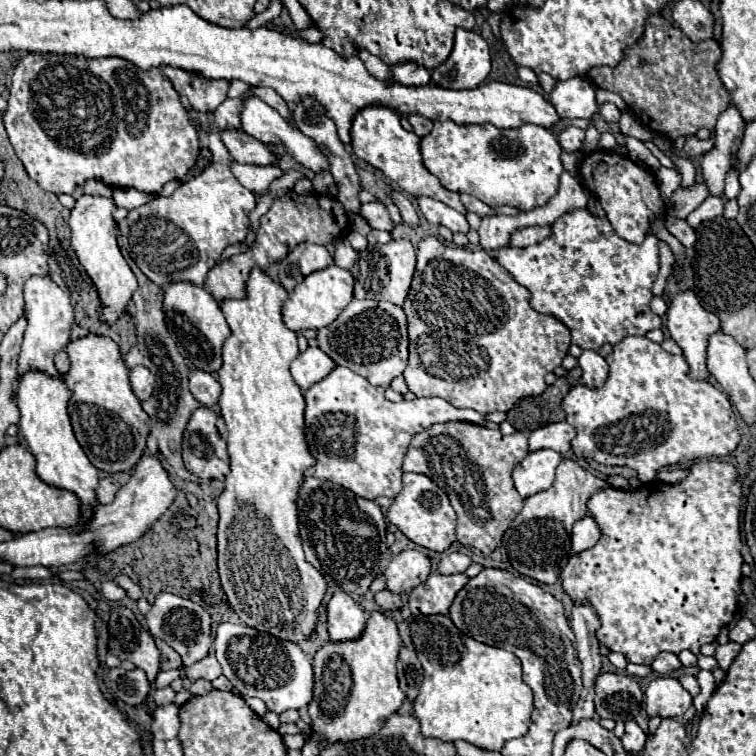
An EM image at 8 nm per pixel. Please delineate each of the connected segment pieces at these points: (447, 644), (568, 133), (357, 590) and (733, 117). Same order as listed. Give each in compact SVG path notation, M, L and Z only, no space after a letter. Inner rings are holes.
M421 615L405 619L399 623L399 635L405 647L415 647L423 665L423 683L417 699L413 701L413 717L419 721L425 737L435 737L447 743L463 739L485 751L501 751L509 739L523 737L527 733L533 711L533 691L521 679L521 661L517 655L499 647L477 643L475 639L463 635L447 615Z
M567 127L559 133L559 145L563 151L571 153L571 151L581 151L583 147L583 139L585 139L585 131L579 127Z
M307 475L299 491L297 507L303 549L309 563L325 575L327 583L347 589L347 593L365 595L373 579L379 575L387 555L385 519L379 505L343 489L341 485Z
M735 107L725 109L715 125L715 145L701 159L701 175L711 195L723 193L725 175L731 169L731 161L741 145L745 121Z

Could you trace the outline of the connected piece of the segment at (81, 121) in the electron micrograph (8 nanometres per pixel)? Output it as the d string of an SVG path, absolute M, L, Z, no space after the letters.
M27 53L21 57L21 61L15 67L13 73L13 85L9 89L9 109L5 111L5 129L9 135L9 141L17 153L17 157L23 161L27 173L31 179L35 179L45 191L53 193L67 193L71 195L75 191L75 185L83 185L87 179L99 179L107 187L131 187L143 193L159 193L161 187L171 181L171 179L185 179L187 171L195 165L197 155L199 155L199 141L197 141L197 131L191 125L185 107L179 101L179 93L173 89L169 79L161 75L161 71L149 69L143 71L135 67L133 63L121 59L121 57L105 57L105 59L87 59L83 55L55 55L55 53Z

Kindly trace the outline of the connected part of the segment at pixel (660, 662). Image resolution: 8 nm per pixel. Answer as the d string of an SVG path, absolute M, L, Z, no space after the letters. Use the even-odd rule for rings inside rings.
M661 653L661 655L657 655L657 659L653 661L651 667L653 667L653 671L657 671L661 675L669 675L681 667L681 661L675 653Z

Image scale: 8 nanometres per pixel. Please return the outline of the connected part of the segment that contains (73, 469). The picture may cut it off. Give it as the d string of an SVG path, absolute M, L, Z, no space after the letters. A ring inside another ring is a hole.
M29 371L21 377L17 389L17 407L21 413L19 419L19 433L23 435L29 451L37 459L37 475L43 483L65 489L77 495L79 499L79 521L77 525L87 525L93 519L93 511L97 505L97 485L99 485L99 471L89 463L87 455L81 451L77 443L69 415L67 415L67 401L71 391L65 387L61 379L49 379L49 375L37 375L37 371Z

